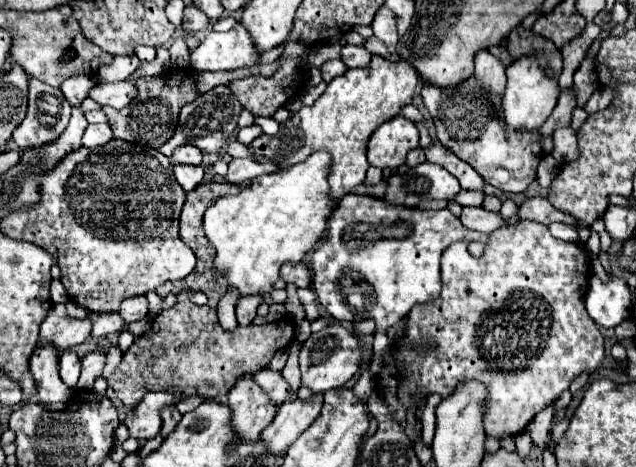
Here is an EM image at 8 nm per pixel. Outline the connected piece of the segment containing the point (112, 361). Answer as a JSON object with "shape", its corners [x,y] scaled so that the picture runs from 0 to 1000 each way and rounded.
{"shape":[[[181,741],[181,745],[171,745],[171,749],[168,749],[165,809],[171,809],[171,805],[181,797],[181,788],[184,788],[184,784],[187,784],[187,775],[190,775],[190,767],[193,767],[193,754],[187,749],[187,741]]]}

